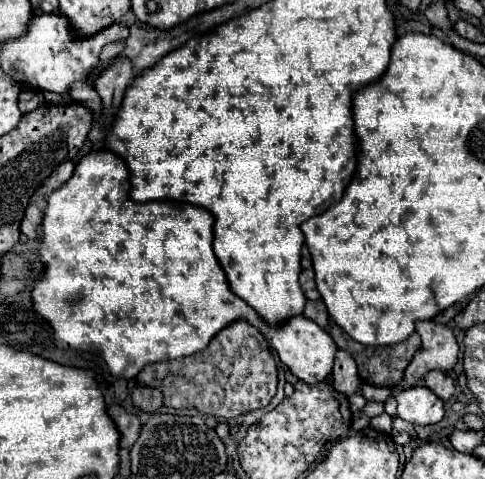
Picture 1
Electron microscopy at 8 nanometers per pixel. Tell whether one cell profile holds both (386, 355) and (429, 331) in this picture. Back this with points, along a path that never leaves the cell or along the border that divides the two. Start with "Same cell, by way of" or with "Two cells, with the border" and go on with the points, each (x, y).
Two cells, with the border (390, 387), (394, 387), (401, 381), (404, 370), (412, 361), (414, 354), (420, 349), (421, 338), (418, 333), (415, 333)

